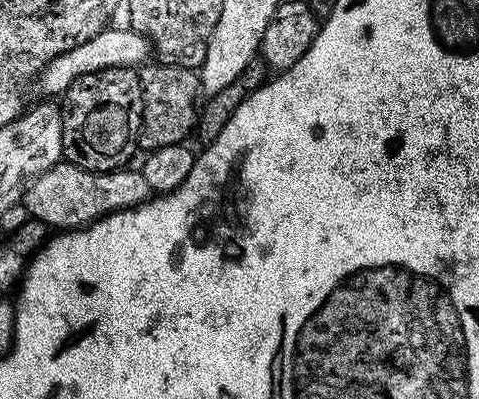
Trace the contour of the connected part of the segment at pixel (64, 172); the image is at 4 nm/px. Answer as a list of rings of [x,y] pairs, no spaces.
[[[57,162],[52,168],[39,174],[26,188],[24,206],[26,214],[40,220],[58,232],[85,228],[91,222],[115,214],[118,210],[132,210],[150,201],[152,191],[144,180],[141,169],[119,168],[108,172],[96,172],[74,166],[71,162]]]

